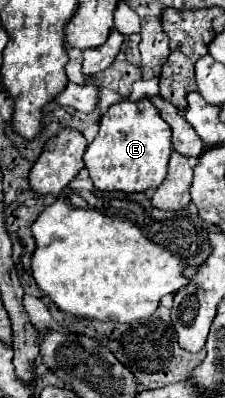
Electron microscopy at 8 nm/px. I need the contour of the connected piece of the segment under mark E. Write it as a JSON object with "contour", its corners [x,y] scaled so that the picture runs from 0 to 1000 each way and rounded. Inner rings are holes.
{"contour":[[[631,246],[622,256],[542,251],[498,261],[444,296],[444,332],[391,362],[373,412],[436,477],[649,482],[693,477],[747,432],[747,397],[764,387],[756,317],[720,302],[693,266]]]}

